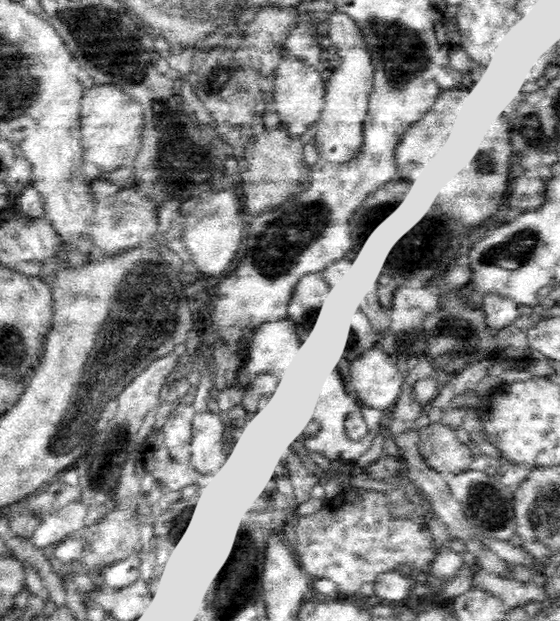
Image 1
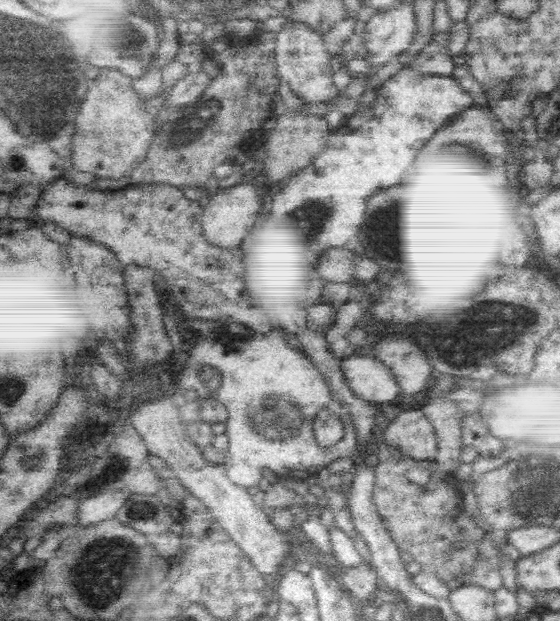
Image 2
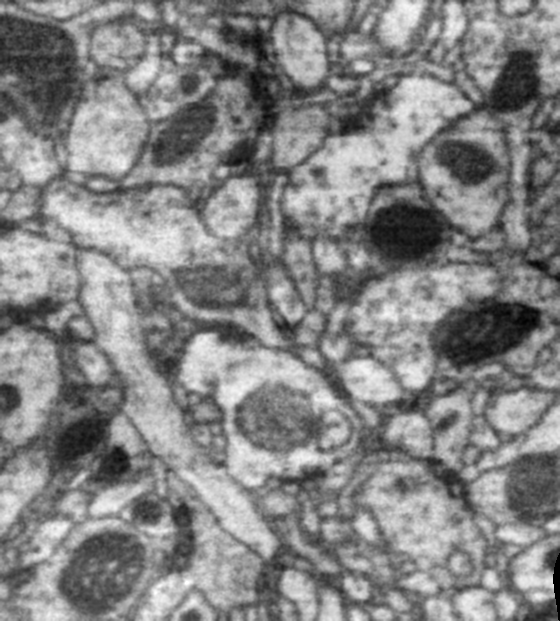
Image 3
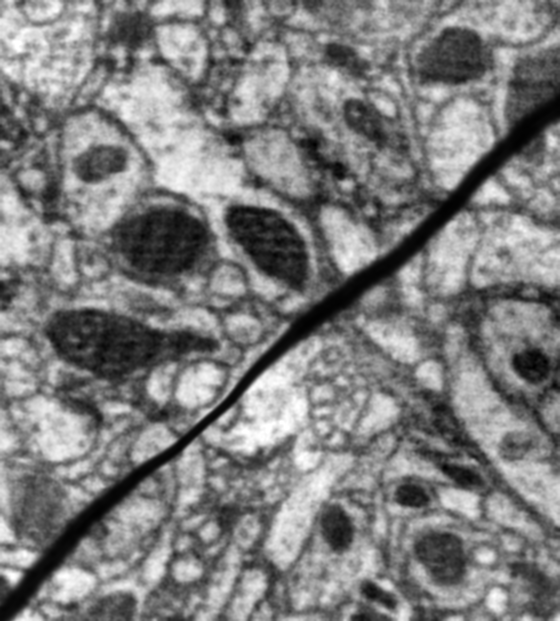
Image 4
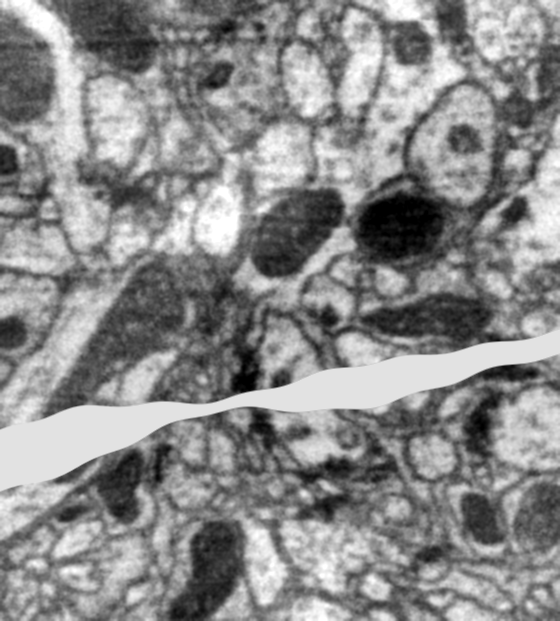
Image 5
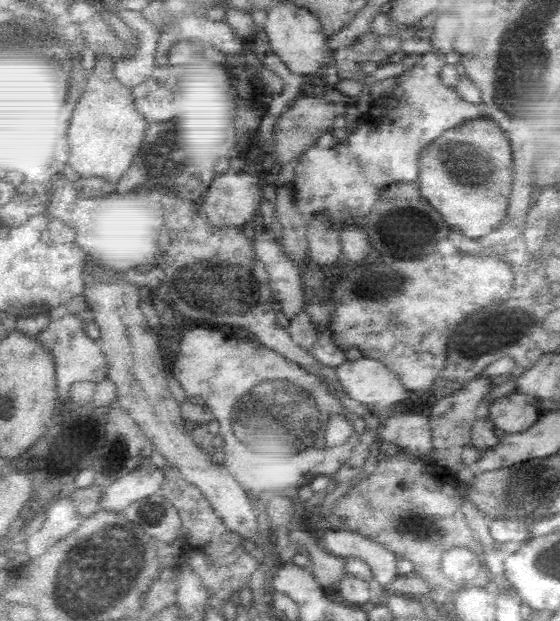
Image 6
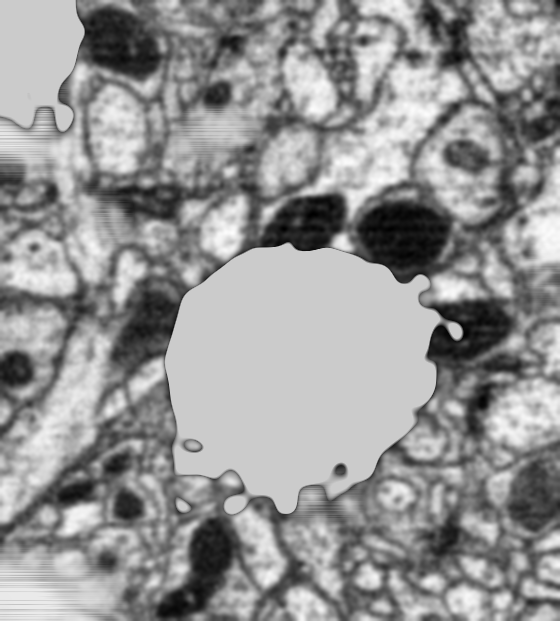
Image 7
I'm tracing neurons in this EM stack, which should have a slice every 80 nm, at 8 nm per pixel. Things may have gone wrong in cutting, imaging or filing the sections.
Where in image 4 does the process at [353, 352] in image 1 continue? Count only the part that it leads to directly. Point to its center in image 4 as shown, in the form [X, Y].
[242, 326]

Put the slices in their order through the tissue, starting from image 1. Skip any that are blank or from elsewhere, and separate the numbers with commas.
1, 5, 7, 4, 2, 3, 6

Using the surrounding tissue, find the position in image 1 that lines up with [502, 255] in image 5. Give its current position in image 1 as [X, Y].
[512, 273]

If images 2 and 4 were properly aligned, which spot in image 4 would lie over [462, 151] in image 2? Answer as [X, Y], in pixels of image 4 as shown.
[102, 157]

